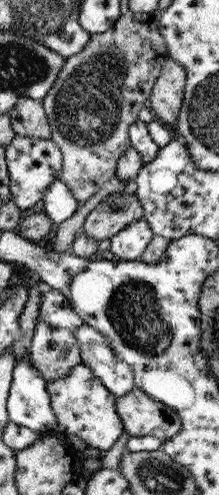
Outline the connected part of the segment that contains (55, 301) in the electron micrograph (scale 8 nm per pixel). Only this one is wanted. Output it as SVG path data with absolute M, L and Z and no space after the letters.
M50 288L44 292L39 305L39 319L53 325L54 329L74 331L82 326L82 318L68 303L66 296L57 289Z

